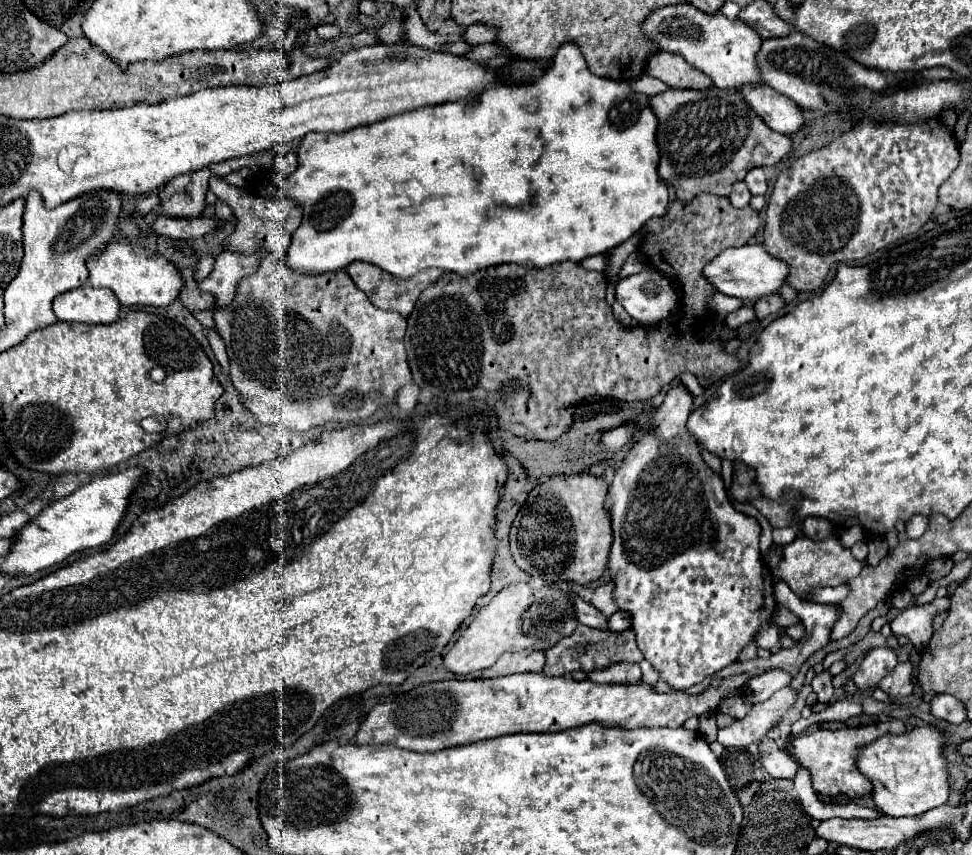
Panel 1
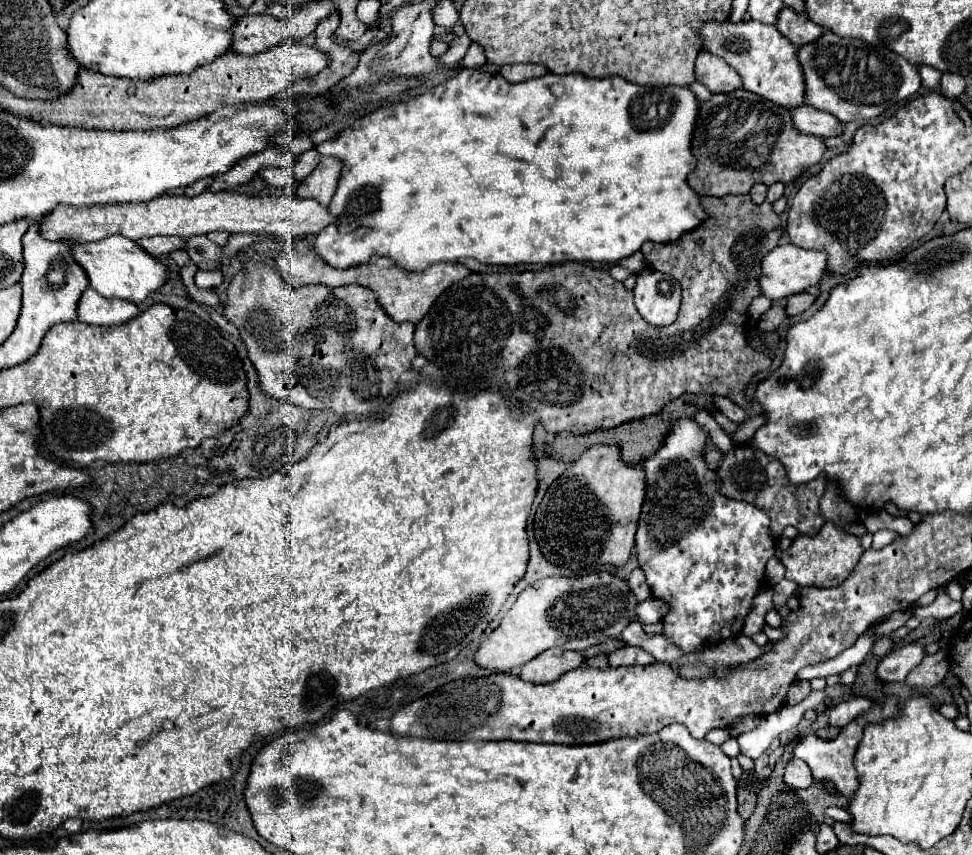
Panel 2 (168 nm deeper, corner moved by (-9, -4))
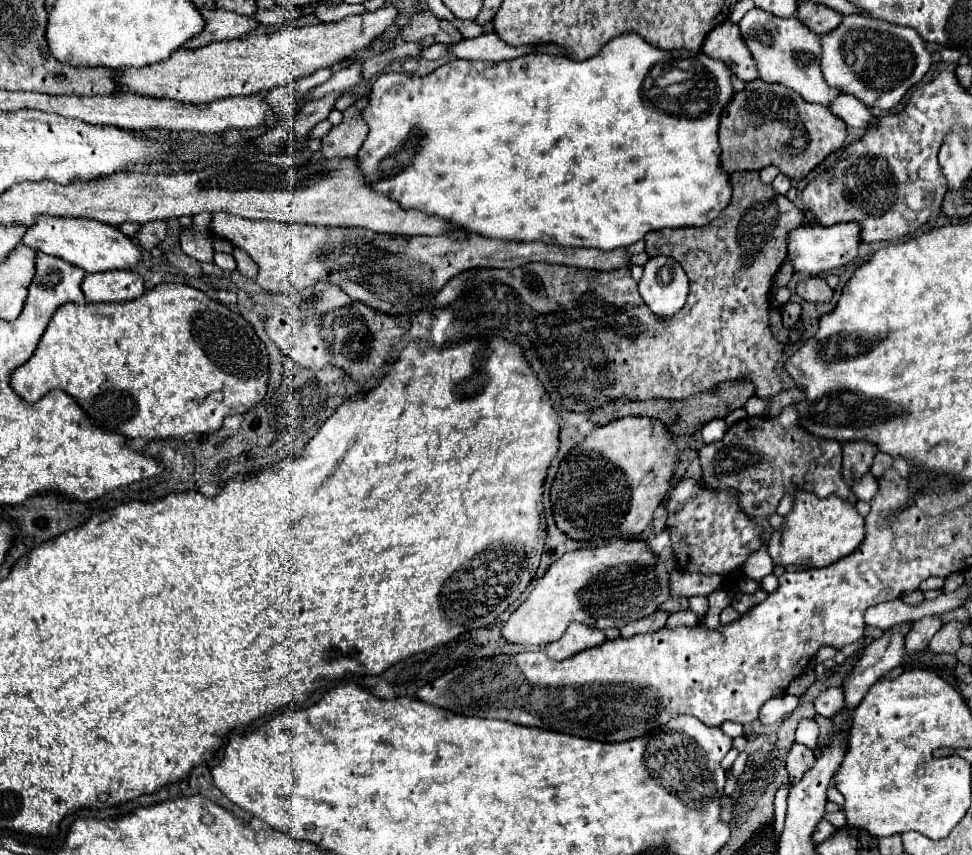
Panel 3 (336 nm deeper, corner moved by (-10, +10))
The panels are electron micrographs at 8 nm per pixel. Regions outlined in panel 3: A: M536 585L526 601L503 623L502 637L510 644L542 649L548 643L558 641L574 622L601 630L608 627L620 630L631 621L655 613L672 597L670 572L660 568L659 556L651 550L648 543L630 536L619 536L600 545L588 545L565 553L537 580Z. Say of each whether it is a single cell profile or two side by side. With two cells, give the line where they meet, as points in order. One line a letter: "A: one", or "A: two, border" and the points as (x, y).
A: one

